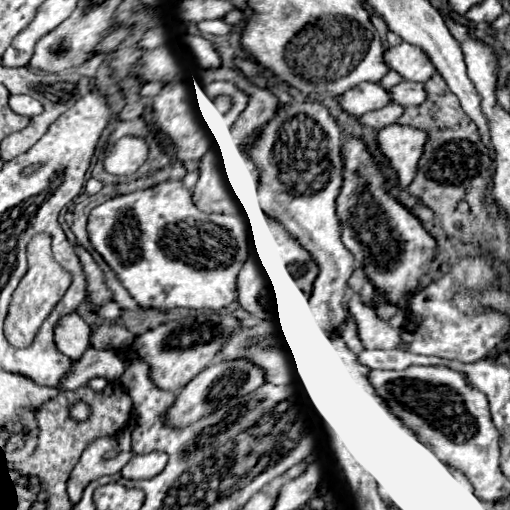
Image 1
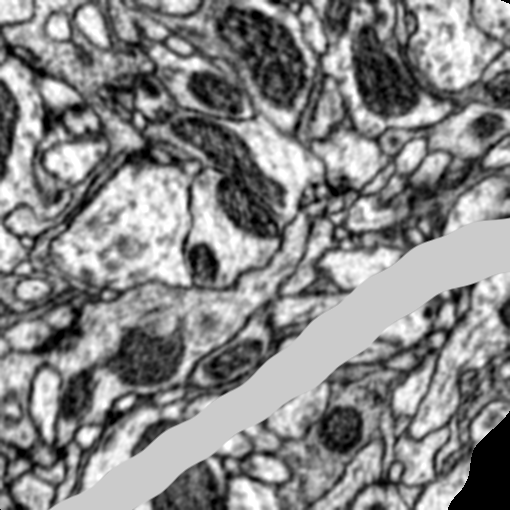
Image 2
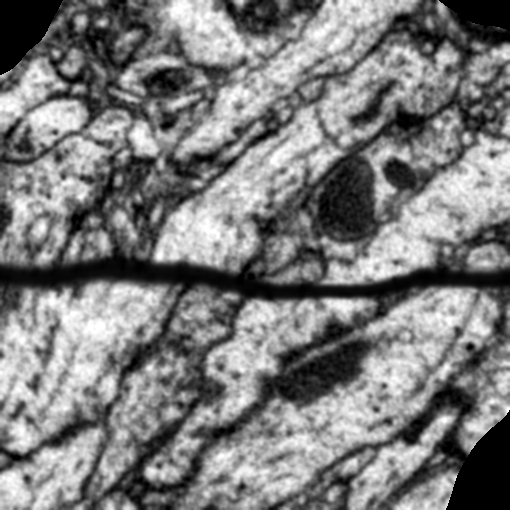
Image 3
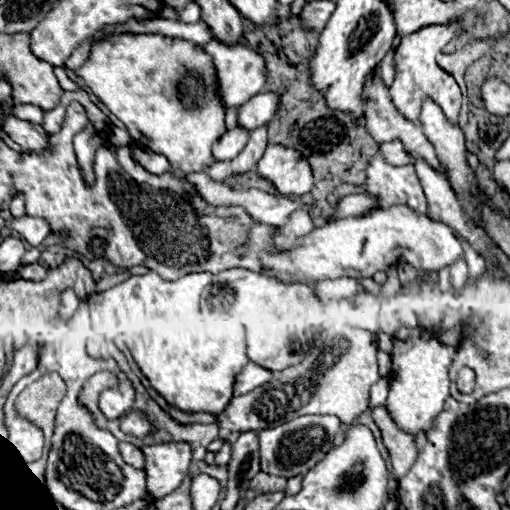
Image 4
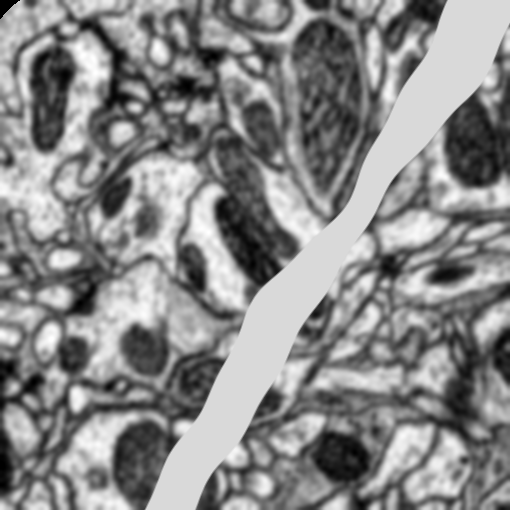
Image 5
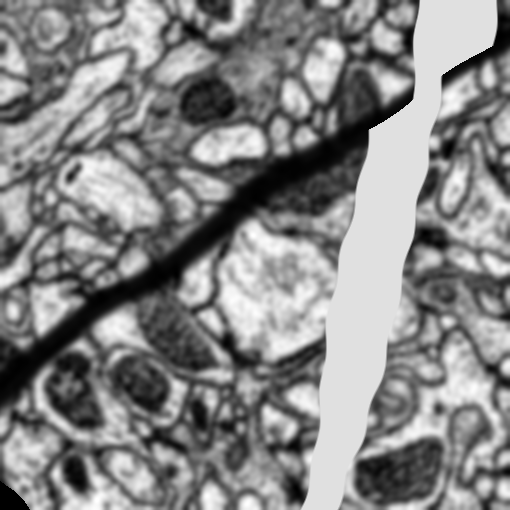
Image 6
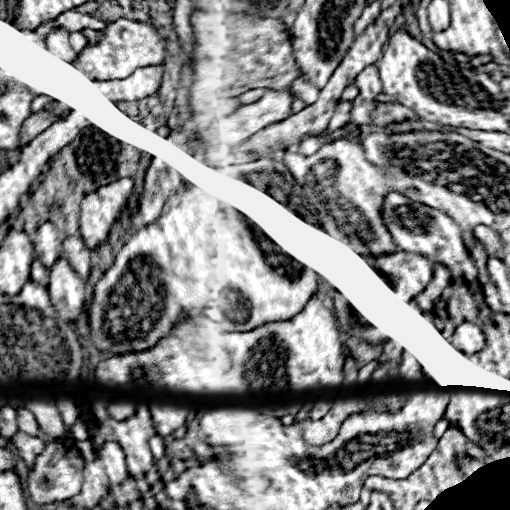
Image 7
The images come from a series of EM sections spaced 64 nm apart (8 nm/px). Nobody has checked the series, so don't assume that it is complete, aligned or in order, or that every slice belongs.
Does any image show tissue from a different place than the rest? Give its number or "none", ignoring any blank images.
3

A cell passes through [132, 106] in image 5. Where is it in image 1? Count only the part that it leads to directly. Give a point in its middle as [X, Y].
[106, 336]

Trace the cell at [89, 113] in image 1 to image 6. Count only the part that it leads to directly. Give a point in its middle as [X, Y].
[394, 477]

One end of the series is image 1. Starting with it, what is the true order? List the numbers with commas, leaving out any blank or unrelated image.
1, 7, 5, 2, 6, 4

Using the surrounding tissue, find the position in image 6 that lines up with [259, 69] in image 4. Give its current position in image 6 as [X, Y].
[313, 65]

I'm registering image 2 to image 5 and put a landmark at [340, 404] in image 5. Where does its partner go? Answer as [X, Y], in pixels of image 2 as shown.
[344, 378]

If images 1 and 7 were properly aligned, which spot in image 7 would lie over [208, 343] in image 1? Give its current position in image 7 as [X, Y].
[373, 258]

